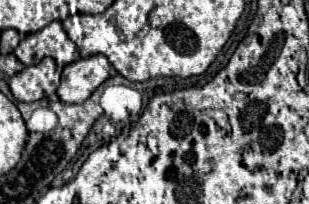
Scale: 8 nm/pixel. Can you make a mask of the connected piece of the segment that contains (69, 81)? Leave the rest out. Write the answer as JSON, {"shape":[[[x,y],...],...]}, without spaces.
{"shape":[[[96,54],[90,58],[80,58],[64,68],[58,86],[58,96],[62,102],[82,104],[108,76],[110,76],[110,62],[106,56]]]}

